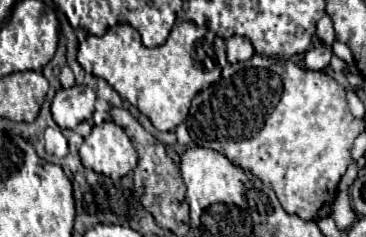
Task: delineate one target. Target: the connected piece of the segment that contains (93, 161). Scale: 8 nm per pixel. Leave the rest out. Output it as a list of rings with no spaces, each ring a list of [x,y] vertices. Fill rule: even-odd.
[[[112,121],[92,129],[90,137],[86,137],[80,147],[80,159],[96,173],[112,177],[116,186],[122,177],[134,171],[138,163],[132,141],[124,129]]]

